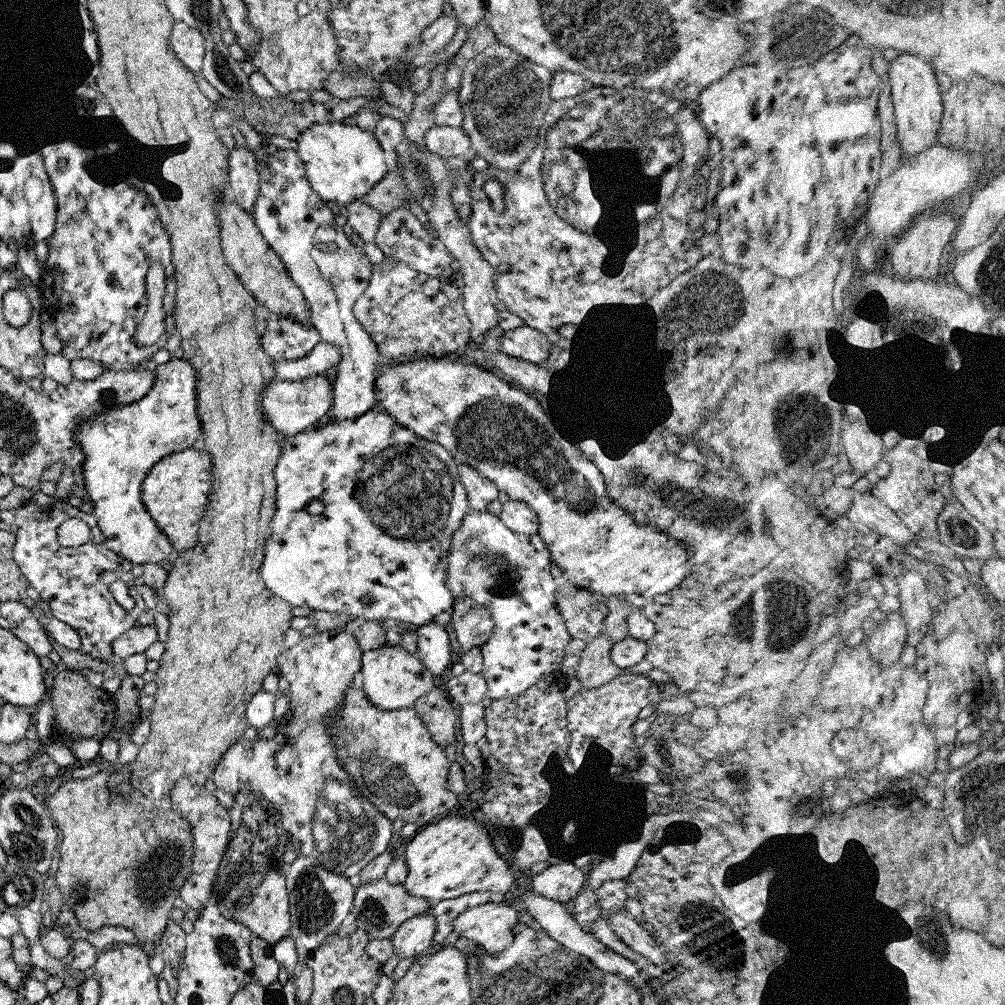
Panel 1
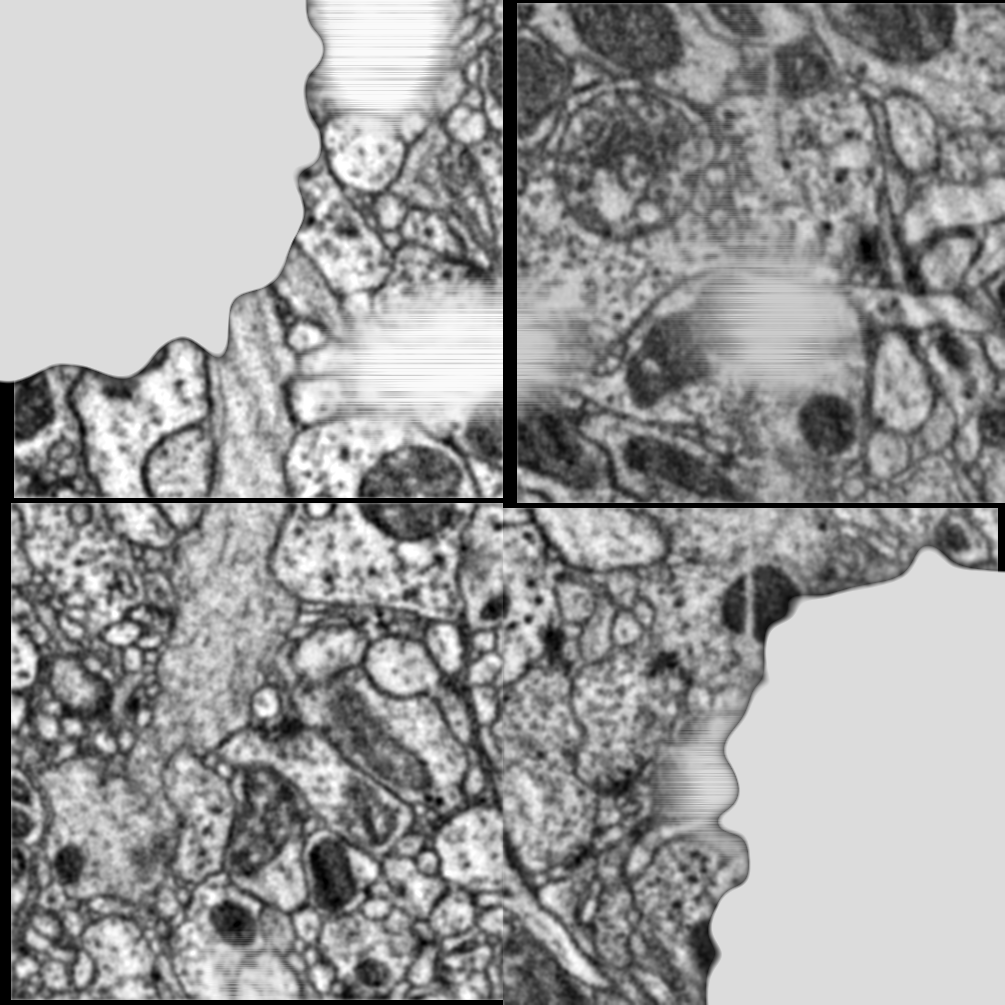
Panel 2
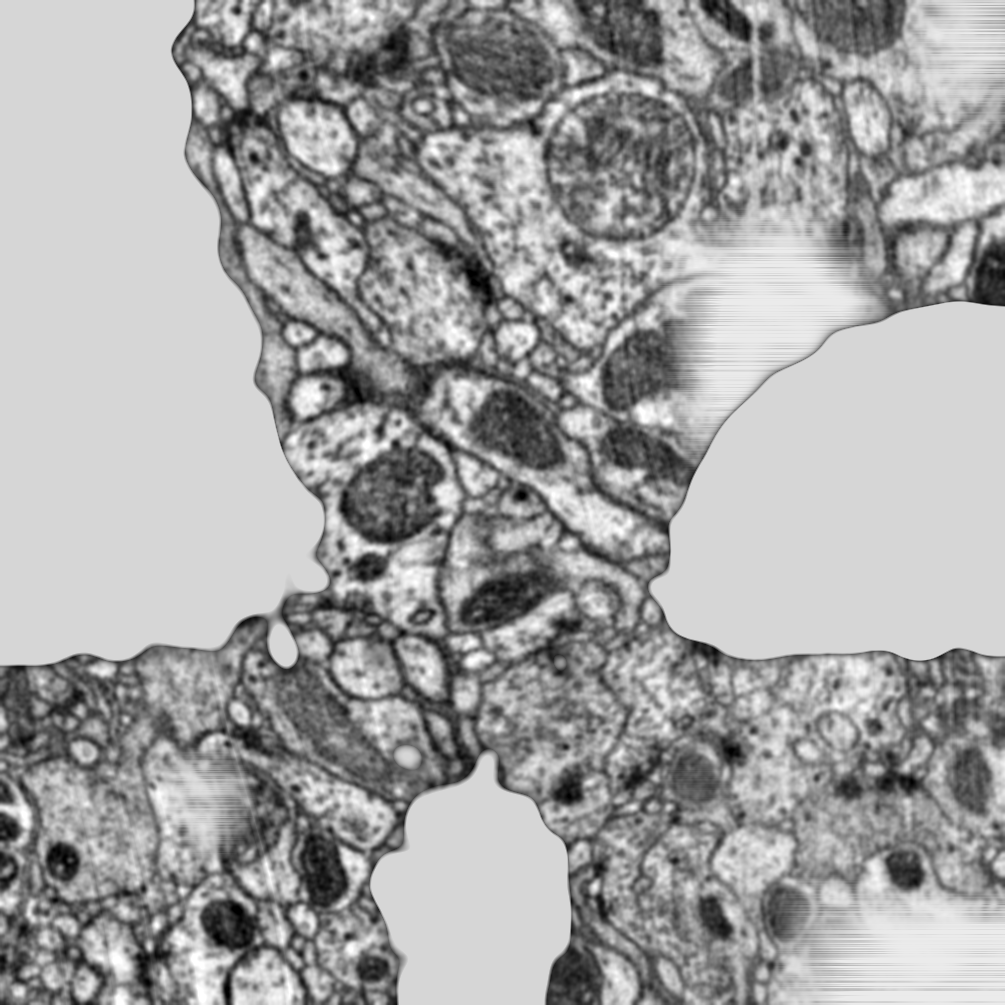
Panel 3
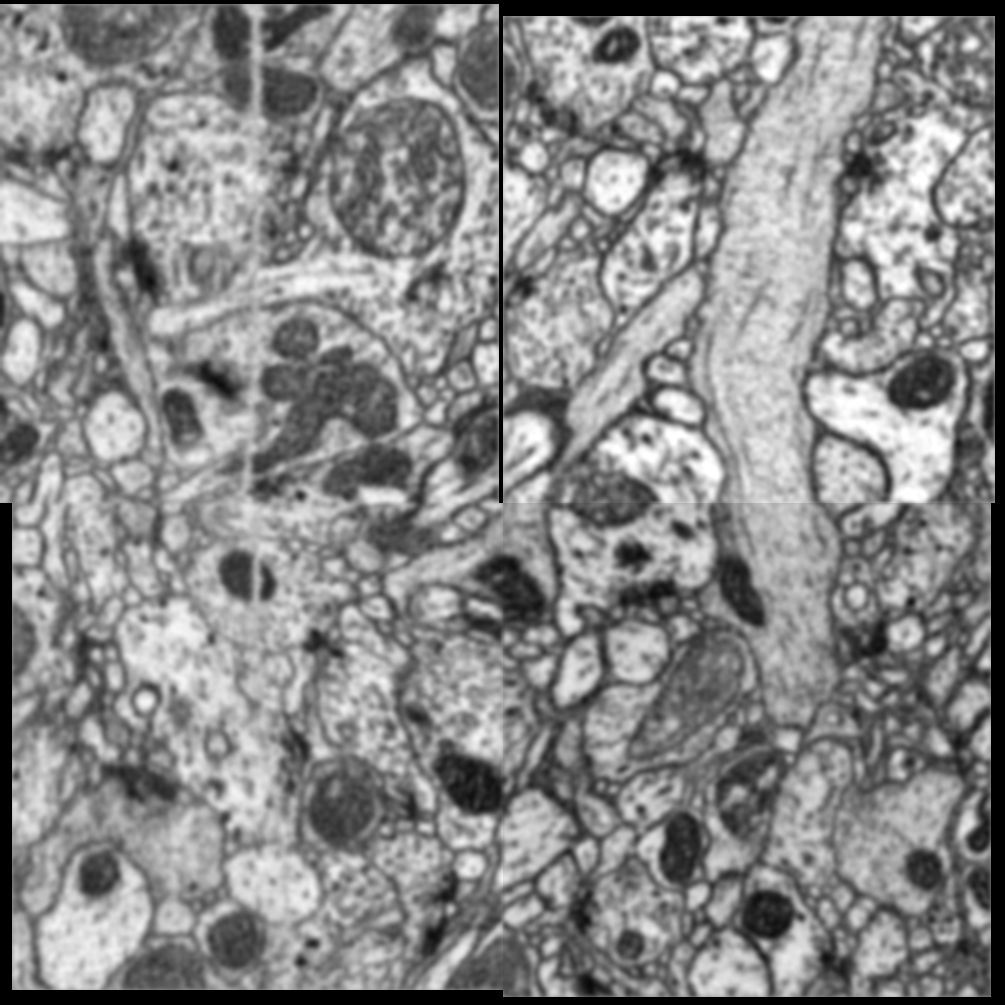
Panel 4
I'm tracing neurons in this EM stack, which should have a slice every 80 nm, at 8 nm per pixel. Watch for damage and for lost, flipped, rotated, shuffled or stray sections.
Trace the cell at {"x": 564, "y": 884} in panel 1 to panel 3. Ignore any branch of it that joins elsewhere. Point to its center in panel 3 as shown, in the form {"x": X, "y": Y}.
{"x": 578, "y": 855}

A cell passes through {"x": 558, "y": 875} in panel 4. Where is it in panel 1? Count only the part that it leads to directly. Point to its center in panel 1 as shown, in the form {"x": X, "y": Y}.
{"x": 414, "y": 936}

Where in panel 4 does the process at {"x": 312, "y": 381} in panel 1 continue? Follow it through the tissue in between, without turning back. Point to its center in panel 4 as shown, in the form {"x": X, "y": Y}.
{"x": 682, "y": 406}

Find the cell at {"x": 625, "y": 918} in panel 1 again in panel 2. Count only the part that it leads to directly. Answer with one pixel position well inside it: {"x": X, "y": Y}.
{"x": 661, "y": 992}

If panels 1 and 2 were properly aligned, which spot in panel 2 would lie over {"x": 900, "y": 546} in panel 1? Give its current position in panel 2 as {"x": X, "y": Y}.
{"x": 888, "y": 549}

